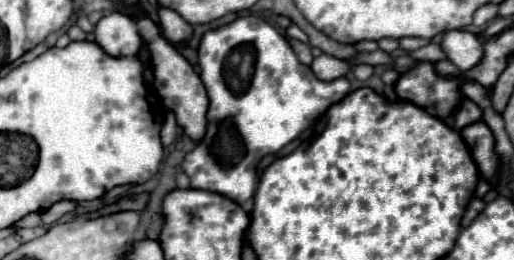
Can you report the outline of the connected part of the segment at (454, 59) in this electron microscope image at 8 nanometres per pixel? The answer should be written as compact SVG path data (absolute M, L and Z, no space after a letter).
M446 30L440 48L444 48L446 58L460 70L474 68L482 58L480 38L466 30Z

